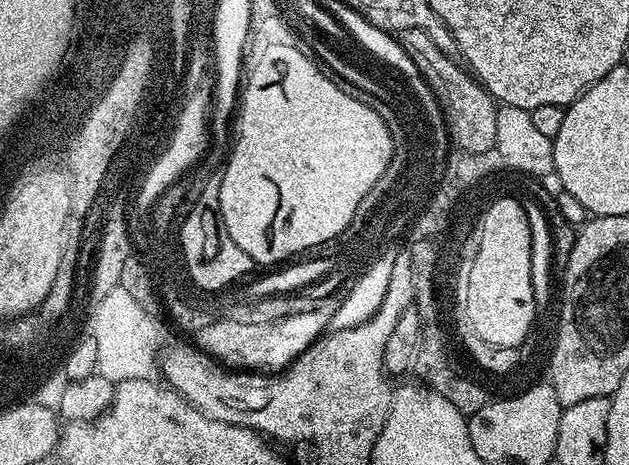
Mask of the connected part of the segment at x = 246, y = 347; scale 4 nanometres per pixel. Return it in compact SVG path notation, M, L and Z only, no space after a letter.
M321 298L316 306L304 316L296 316L296 319L290 319L286 323L278 323L275 326L257 326L248 322L247 318L244 317L240 317L240 319L231 319L231 317L217 319L212 325L206 325L205 328L195 332L194 343L210 358L219 359L226 363L230 362L232 351L272 351L269 353L268 359L248 359L242 363L242 367L245 371L275 373L285 370L286 365L292 362L294 358L292 343L307 344L310 339L308 331L324 333L329 330L328 323L331 320L331 315L335 313L337 304L336 299L323 300Z

